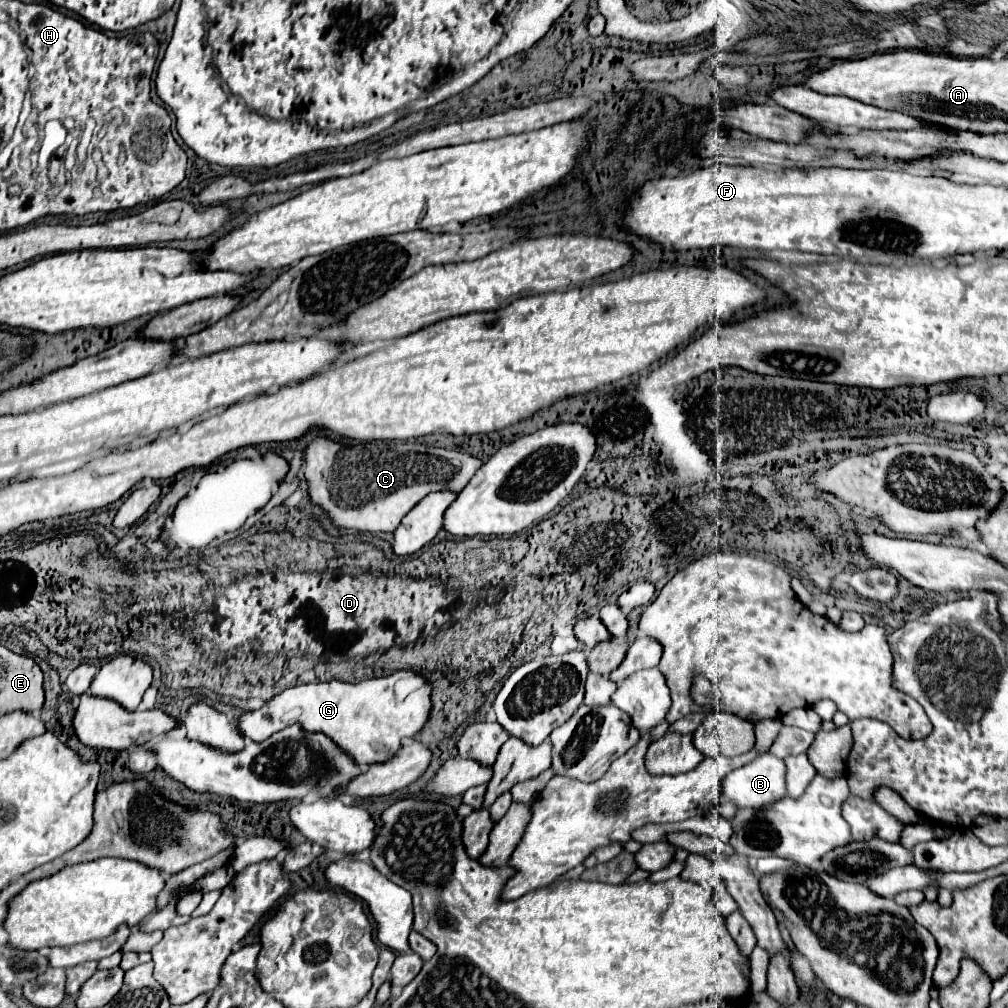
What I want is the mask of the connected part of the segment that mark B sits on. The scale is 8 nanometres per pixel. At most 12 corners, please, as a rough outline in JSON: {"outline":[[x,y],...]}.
{"outline":[[774,755],[734,769],[720,795],[736,809],[764,809],[786,795]]}

